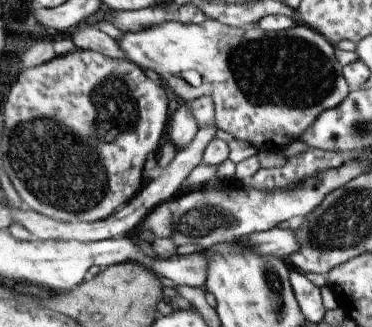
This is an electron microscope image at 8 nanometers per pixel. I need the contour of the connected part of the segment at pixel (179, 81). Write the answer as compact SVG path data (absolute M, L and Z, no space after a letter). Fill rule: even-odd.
M214 19L189 25L173 20L137 33L125 33L116 41L129 61L144 70L153 69L182 103L201 96L209 97L216 110L218 129L231 134L234 139L249 143L258 151L282 152L287 145L299 140L323 112L337 107L348 95L348 83L342 73L342 65L335 57L335 47L323 35L300 22L285 31L268 32L257 27L257 23L255 27L249 25L247 29L242 29ZM187 71L197 71L201 77L199 87L190 85L183 78L183 73Z

